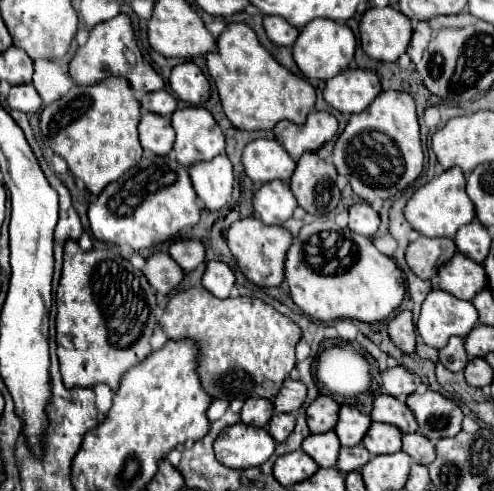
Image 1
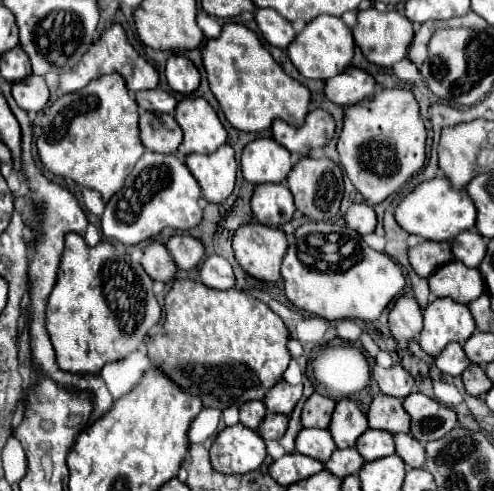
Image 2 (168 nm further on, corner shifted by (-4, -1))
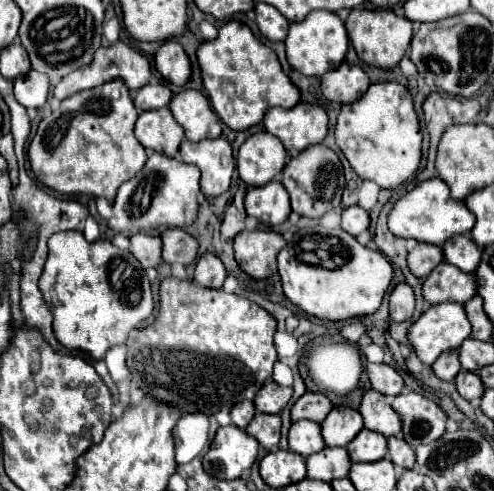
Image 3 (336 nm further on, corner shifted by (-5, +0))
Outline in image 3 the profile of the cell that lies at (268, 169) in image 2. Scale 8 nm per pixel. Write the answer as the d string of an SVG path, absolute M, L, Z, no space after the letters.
M269 132L249 136L237 154L237 172L247 186L265 186L283 170L287 152Z

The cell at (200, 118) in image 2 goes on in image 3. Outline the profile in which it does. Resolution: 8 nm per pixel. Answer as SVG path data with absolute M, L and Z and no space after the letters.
M183 90L173 96L169 104L173 118L183 126L189 142L221 136L221 122L213 112L209 100L199 90Z

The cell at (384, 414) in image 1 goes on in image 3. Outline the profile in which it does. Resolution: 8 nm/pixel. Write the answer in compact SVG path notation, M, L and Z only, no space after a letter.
M377 390L365 392L359 408L365 428L379 432L383 436L397 436L401 432L401 418L391 408L391 398L379 394Z

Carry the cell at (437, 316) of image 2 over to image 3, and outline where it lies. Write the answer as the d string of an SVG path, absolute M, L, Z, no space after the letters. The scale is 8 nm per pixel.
M461 304L431 306L409 328L409 342L425 364L433 364L449 348L459 348L465 338L469 338L469 320Z

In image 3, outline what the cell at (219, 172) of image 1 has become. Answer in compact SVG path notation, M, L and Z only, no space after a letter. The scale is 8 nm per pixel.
M223 136L203 142L183 140L179 146L179 158L201 170L201 192L205 196L219 196L229 190L235 158L231 144Z

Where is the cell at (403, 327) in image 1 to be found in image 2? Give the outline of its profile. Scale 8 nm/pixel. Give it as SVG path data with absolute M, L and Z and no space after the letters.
M402 295L400 299L396 299L394 307L388 313L388 325L394 339L404 337L410 341L418 337L422 329L422 313L420 313L418 301L408 295Z

